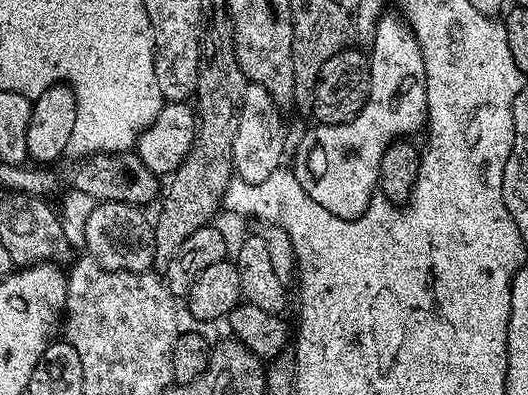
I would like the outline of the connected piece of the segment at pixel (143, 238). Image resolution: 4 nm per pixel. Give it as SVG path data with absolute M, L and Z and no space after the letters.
M125 201L96 203L86 221L85 245L87 256L93 257L106 271L146 273L156 259L156 235L153 222L143 208Z

